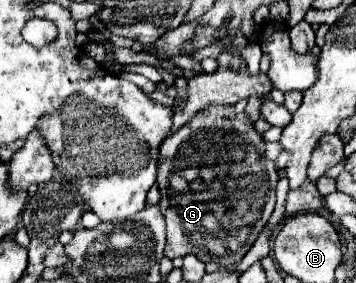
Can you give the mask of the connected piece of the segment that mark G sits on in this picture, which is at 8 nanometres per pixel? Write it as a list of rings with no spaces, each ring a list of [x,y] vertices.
[[[212,104],[206,112],[198,112],[194,120],[184,124],[178,132],[168,136],[160,146],[158,158],[158,188],[160,210],[166,218],[166,248],[164,256],[170,260],[186,254],[194,254],[204,262],[216,262],[230,266],[238,262],[250,244],[258,238],[258,232],[268,222],[276,204],[278,170],[272,160],[266,158],[266,142],[254,128],[254,122],[244,112],[230,112],[234,106]]]

